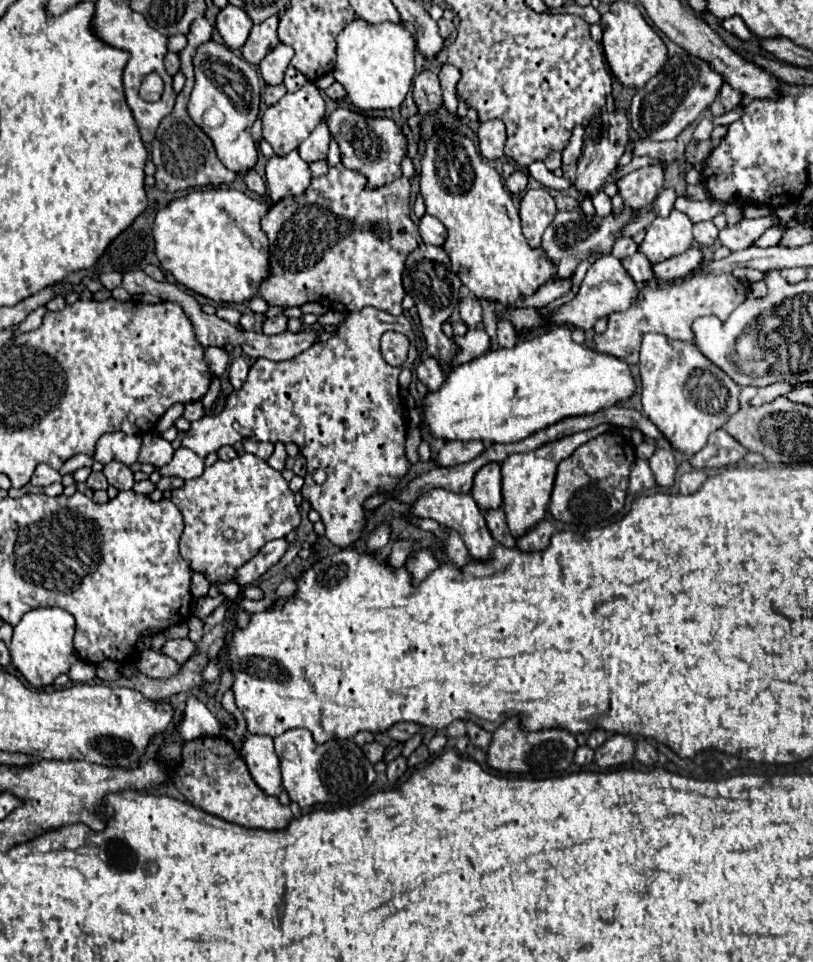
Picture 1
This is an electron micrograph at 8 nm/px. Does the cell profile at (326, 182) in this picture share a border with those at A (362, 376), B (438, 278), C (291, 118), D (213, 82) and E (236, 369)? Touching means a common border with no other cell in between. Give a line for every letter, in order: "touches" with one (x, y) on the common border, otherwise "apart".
A: touches (377, 309)
B: touches (404, 267)
C: apart
D: apart
E: apart

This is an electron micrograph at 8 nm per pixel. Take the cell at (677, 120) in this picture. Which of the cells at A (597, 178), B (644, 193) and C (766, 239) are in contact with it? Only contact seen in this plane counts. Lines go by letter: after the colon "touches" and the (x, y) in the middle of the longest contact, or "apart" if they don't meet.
A: touches (629, 121)
B: apart
C: apart

